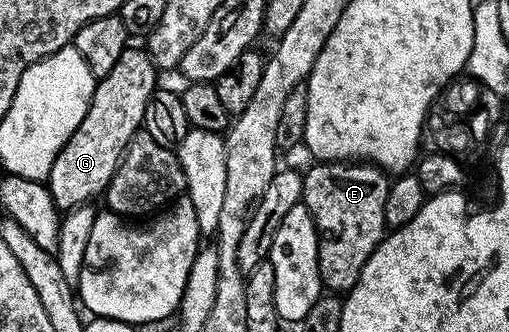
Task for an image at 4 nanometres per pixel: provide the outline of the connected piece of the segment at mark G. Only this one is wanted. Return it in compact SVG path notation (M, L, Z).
M126 47L123 55L119 55L119 63L115 63L107 76L94 84L87 115L83 115L77 130L57 153L47 178L47 186L54 204L61 211L92 202L92 197L100 198L104 194L127 143L142 128L147 99L151 99L153 90L159 85L159 70L144 48L133 48Z

